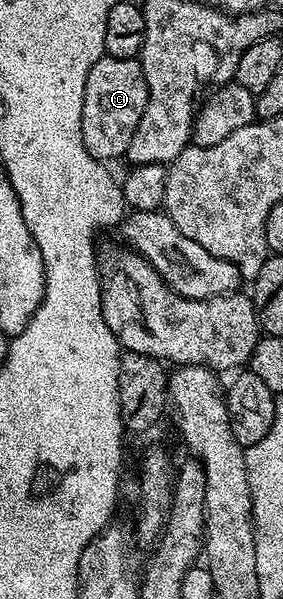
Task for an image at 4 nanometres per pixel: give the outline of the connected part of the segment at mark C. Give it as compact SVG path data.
M103 55L93 70L89 70L89 78L85 82L85 98L81 106L81 134L85 150L104 162L112 162L118 156L126 157L129 142L133 142L146 105L147 83L142 63L138 59Z

